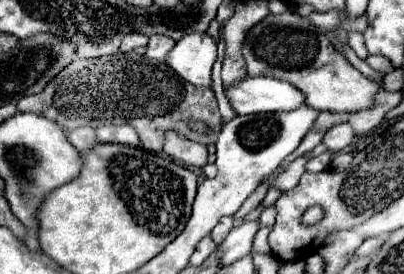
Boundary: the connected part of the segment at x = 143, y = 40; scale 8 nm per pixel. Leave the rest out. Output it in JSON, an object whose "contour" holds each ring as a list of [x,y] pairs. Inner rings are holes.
{"contour":[[[128,33],[122,37],[122,45],[120,45],[120,51],[122,53],[128,53],[136,47],[142,47],[148,43],[148,37],[146,35],[140,35],[140,33]]]}

